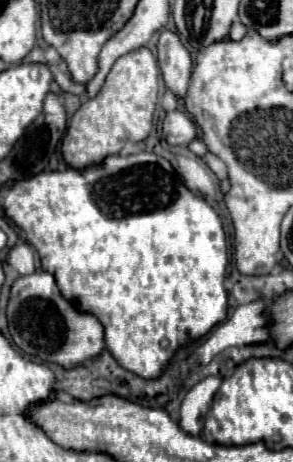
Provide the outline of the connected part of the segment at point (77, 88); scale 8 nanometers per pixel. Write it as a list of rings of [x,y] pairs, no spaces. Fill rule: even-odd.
[[[59,61],[55,65],[49,65],[49,69],[53,73],[53,79],[61,87],[61,91],[69,91],[69,93],[75,93],[75,95],[83,95],[85,93],[85,85],[79,85],[79,83],[71,81],[69,71],[67,71],[67,67],[65,67],[63,61]]]

